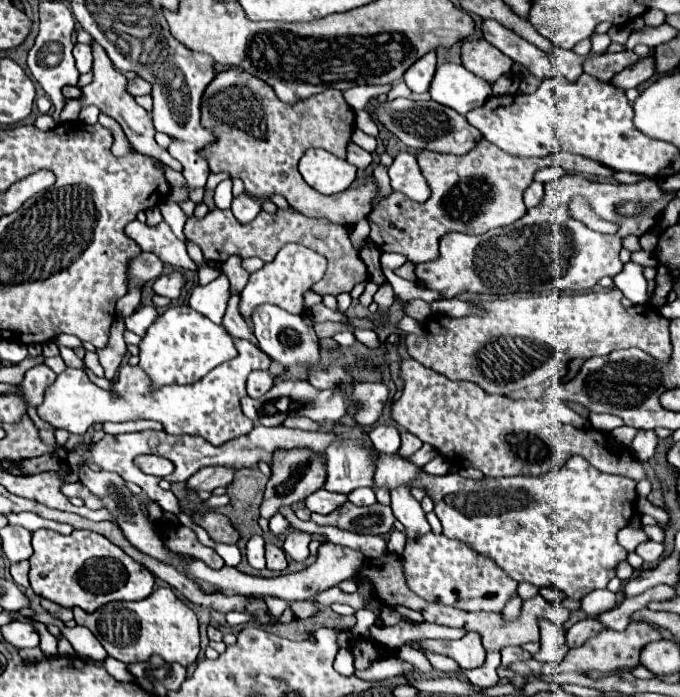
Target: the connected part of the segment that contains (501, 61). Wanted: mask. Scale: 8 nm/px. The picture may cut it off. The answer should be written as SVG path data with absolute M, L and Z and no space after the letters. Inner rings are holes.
M487 40L465 42L461 50L461 60L469 72L487 80L489 84L493 84L501 74L509 72L513 66L513 60Z

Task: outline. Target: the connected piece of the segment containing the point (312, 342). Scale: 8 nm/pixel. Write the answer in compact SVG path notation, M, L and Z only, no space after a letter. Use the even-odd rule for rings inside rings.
M265 304L259 306L253 312L253 334L259 342L259 348L271 356L271 360L279 362L285 368L295 368L303 366L305 370L313 370L321 366L321 356L319 356L319 338L313 330L313 322L309 316L293 316L289 312L283 312L277 306Z

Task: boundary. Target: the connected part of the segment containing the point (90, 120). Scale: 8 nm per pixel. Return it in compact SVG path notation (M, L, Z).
M87 106L83 108L79 114L79 120L85 124L94 125L98 122L100 110L95 106Z

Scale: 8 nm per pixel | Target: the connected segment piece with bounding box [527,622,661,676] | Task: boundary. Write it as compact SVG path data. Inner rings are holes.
M631 622L631 626L627 630L623 630L623 632L603 630L595 638L587 640L583 646L569 650L567 656L557 666L543 664L543 662L537 662L537 660L527 660L527 666L533 672L537 672L537 674L547 674L547 676L553 676L553 674L559 674L559 672L571 672L571 670L573 672L591 672L591 670L597 670L601 674L633 670L639 664L639 654L643 650L643 646L653 642L653 640L659 640L659 638L661 638L661 634L651 624L647 624L647 622Z

